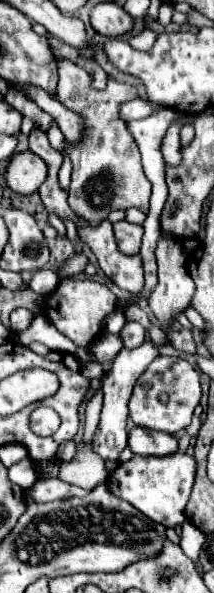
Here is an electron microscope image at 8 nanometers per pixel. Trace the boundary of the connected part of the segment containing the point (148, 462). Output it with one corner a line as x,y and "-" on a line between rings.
173,453
171,457
139,457
133,455
131,461
121,463
113,473
111,473
111,483
109,489
129,501
135,509
139,509
143,515
153,519
155,523
161,523
165,527
177,527
185,521
183,509
187,505
193,479
195,479
195,469
197,463
191,455
187,453

